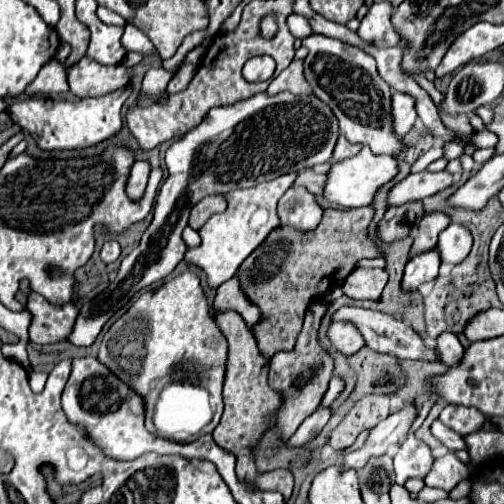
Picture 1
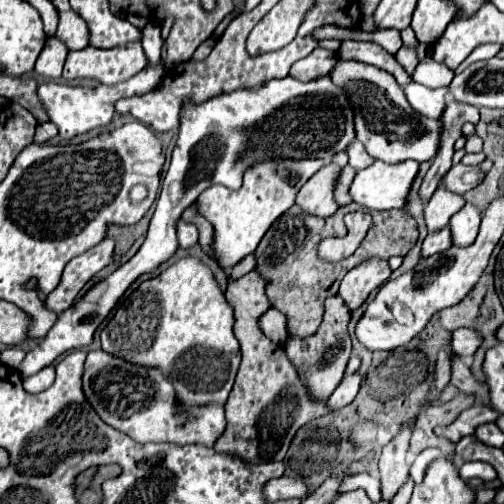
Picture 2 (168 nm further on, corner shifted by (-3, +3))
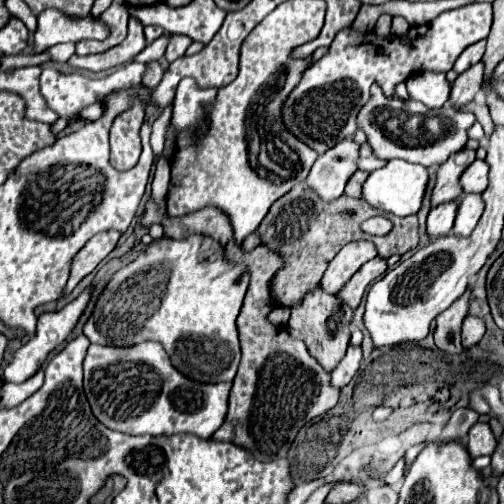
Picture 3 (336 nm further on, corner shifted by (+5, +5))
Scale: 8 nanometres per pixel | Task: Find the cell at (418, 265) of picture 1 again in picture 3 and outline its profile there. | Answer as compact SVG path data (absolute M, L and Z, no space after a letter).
M458 200L448 202L448 204L440 204L440 206L436 206L436 208L428 214L426 234L430 236L430 240L442 238L442 236L446 236L446 234L452 230L454 216L456 216L456 208L458 208Z

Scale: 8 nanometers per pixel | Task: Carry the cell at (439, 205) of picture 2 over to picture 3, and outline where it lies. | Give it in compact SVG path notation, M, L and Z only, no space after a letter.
M464 148L456 154L452 154L440 166L440 170L436 174L436 184L434 184L434 190L432 190L432 198L430 198L432 208L436 208L438 204L452 202L452 200L462 196L462 188L458 184L458 178L464 172L464 168L474 162L474 158L476 158L476 150Z

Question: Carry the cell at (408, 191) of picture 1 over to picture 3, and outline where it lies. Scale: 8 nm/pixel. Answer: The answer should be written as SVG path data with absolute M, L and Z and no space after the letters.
M474 160L460 176L460 186L464 192L484 192L488 186L488 164L484 160Z

